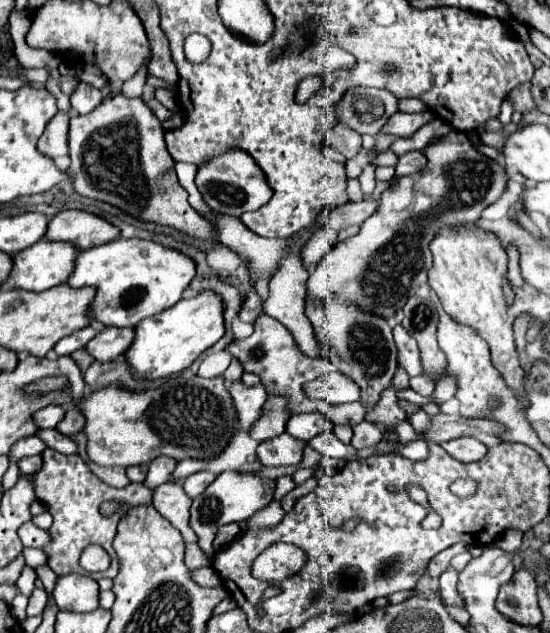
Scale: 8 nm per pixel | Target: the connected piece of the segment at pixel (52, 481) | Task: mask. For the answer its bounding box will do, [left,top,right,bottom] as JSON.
[30,448,152,580]

